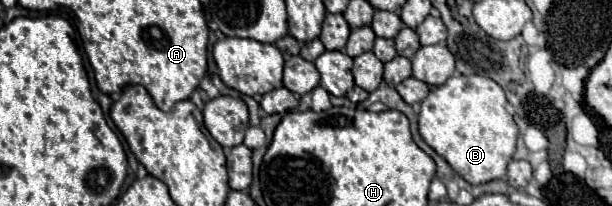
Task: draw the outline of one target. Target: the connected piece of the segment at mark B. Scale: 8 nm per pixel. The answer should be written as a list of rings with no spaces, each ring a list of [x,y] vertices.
[[[455,66],[455,74],[449,76],[445,84],[431,88],[429,96],[421,102],[419,132],[423,140],[469,184],[505,178],[519,134],[519,128],[505,106],[505,92],[495,80],[479,74],[464,76]]]

